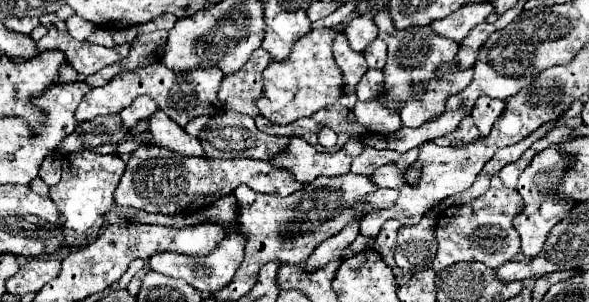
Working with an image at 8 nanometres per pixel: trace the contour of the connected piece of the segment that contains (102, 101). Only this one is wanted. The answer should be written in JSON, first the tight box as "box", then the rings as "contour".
{"box":[76,63,224,125],"contour":[[[154,63],[154,65],[148,65],[148,67],[142,67],[142,69],[134,69],[134,71],[126,71],[126,73],[118,73],[114,75],[106,85],[102,87],[94,87],[90,89],[90,93],[84,95],[82,103],[78,105],[76,109],[76,123],[84,123],[84,121],[90,121],[98,115],[112,115],[112,113],[120,113],[122,109],[126,109],[138,95],[150,95],[156,103],[158,103],[158,109],[164,111],[172,121],[176,121],[178,125],[186,125],[188,121],[200,117],[200,115],[216,115],[220,111],[222,105],[218,105],[218,89],[220,89],[220,83],[224,79],[224,73],[220,69],[190,69],[188,73],[174,73],[172,69],[166,69],[166,65],[160,63]]]}

